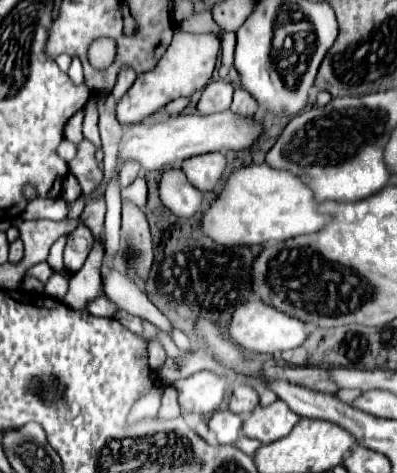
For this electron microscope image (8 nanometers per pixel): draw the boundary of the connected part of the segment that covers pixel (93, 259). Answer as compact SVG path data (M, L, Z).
M101 234L101 238L95 240L93 250L89 254L87 264L71 278L69 282L69 292L63 298L63 304L77 308L77 310L85 310L85 304L93 298L97 298L103 290L101 284L101 264L107 258L105 254L105 236Z

